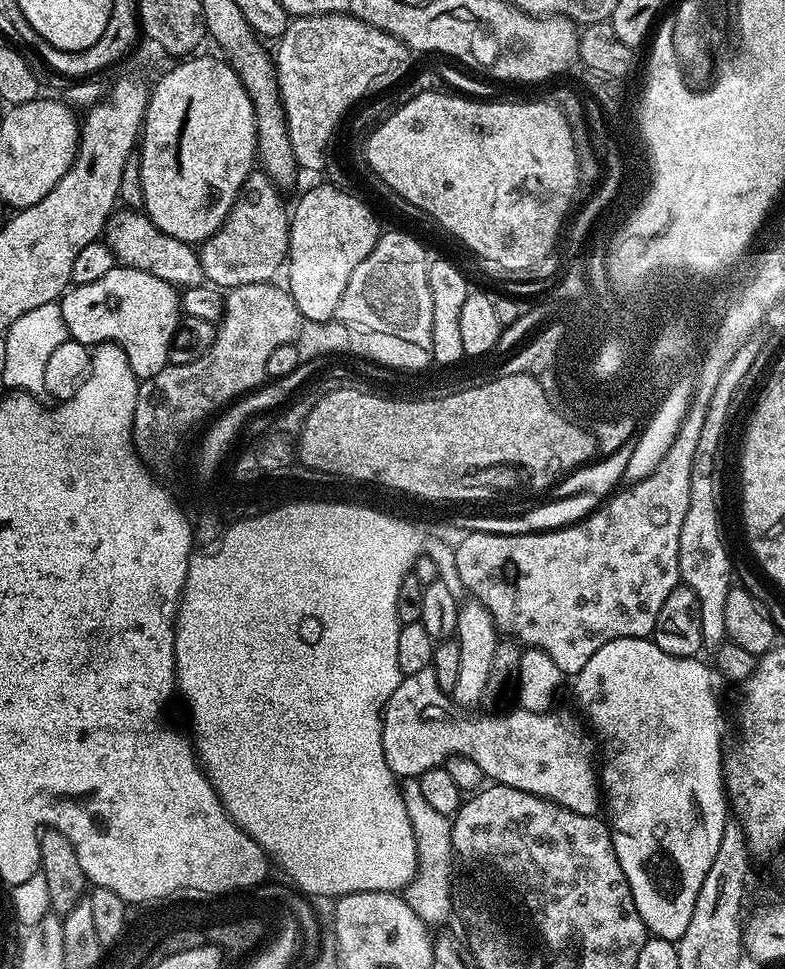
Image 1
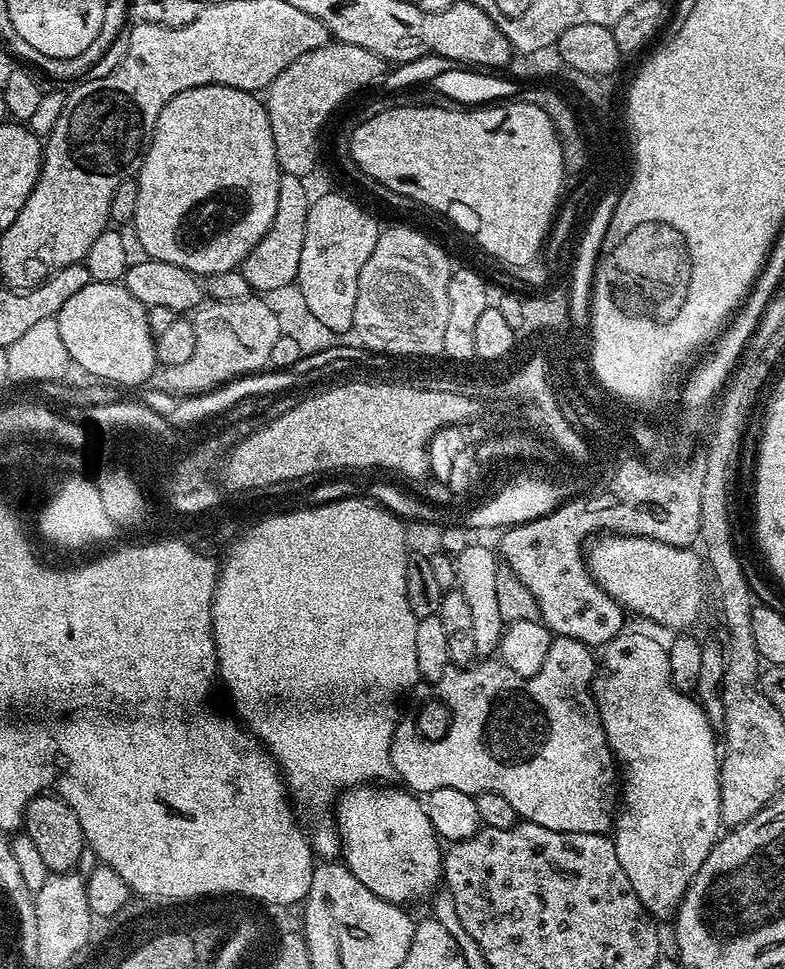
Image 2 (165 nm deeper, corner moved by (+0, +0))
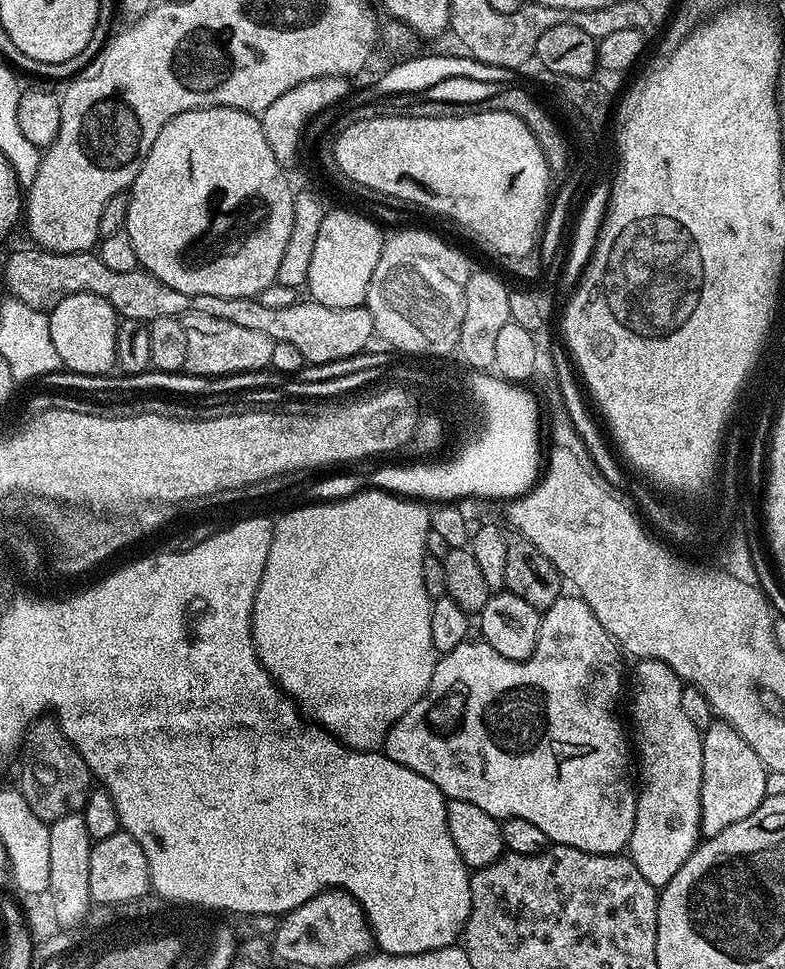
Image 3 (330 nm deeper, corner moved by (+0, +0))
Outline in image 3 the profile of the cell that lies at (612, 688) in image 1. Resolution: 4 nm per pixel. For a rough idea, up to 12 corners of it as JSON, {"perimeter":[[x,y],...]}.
{"perimeter":[[666,662],[635,666],[626,852],[659,890],[702,840],[702,732]]}

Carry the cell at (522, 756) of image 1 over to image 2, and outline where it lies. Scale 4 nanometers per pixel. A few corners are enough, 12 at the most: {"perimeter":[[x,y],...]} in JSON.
{"perimeter":[[593,649],[449,667],[390,746],[416,794],[502,794],[607,833],[618,765]]}

